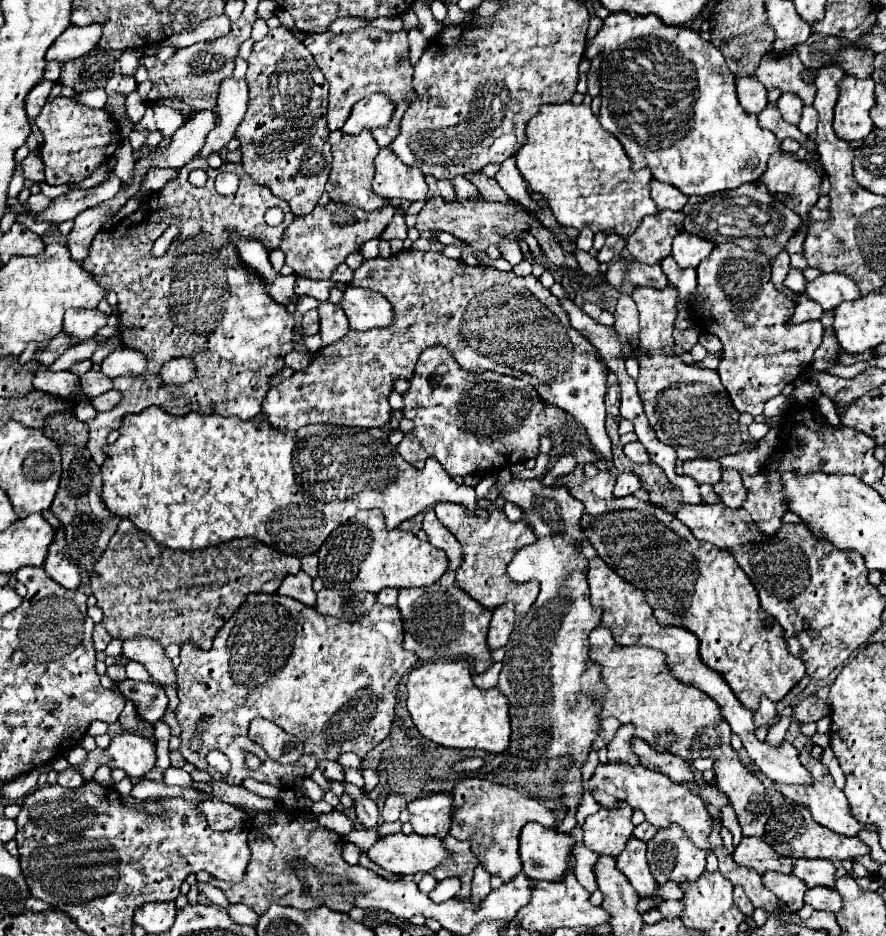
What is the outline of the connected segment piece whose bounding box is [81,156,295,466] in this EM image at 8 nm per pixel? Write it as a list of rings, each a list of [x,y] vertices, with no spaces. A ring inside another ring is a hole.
[[[195,156],[191,162],[187,162],[187,164],[179,170],[179,176],[177,176],[177,178],[169,180],[161,190],[149,194],[149,198],[147,198],[133,214],[129,214],[127,218],[123,218],[121,228],[109,228],[109,230],[97,232],[97,236],[93,238],[93,244],[91,244],[91,252],[89,252],[87,260],[85,260],[81,266],[93,276],[93,280],[95,280],[101,288],[117,292],[117,298],[119,298],[119,318],[121,318],[121,328],[119,328],[119,330],[121,330],[121,342],[123,342],[125,346],[131,346],[131,348],[135,348],[135,350],[141,350],[141,352],[147,356],[147,362],[149,362],[149,364],[147,364],[147,372],[145,372],[143,376],[139,376],[139,378],[133,378],[133,376],[121,376],[121,378],[115,378],[115,380],[113,380],[113,388],[121,392],[121,402],[119,402],[115,408],[111,408],[109,412],[97,412],[97,416],[95,416],[93,420],[87,420],[87,428],[89,428],[89,442],[87,442],[87,448],[89,448],[91,456],[93,456],[93,460],[95,460],[99,466],[101,466],[103,460],[105,460],[103,446],[107,444],[107,434],[109,434],[113,428],[119,428],[119,422],[121,422],[121,418],[123,418],[125,414],[141,412],[141,410],[149,408],[149,406],[159,406],[159,408],[165,408],[165,412],[175,414],[175,416],[185,416],[187,412],[193,412],[193,410],[195,410],[195,412],[201,412],[201,414],[239,416],[241,420],[249,420],[249,418],[253,418],[253,416],[257,416],[257,414],[261,412],[261,400],[265,398],[265,392],[269,392],[269,378],[271,378],[277,370],[281,370],[281,368],[285,366],[283,358],[285,358],[287,352],[293,350],[293,340],[291,340],[291,338],[293,338],[293,326],[295,326],[295,320],[293,320],[293,316],[287,312],[287,308],[285,308],[283,304],[277,304],[277,302],[267,294],[267,286],[265,286],[267,282],[261,280],[257,274],[253,274],[249,268],[245,268],[243,260],[239,258],[239,250],[237,250],[237,246],[231,242],[229,236],[231,236],[233,232],[237,232],[237,234],[243,236],[245,240],[257,240],[257,242],[261,242],[261,246],[263,246],[267,252],[271,252],[271,250],[279,248],[283,230],[285,230],[293,220],[295,220],[295,216],[293,216],[289,204],[285,204],[283,198],[275,196],[267,186],[259,186],[259,184],[245,172],[245,168],[243,168],[241,162],[239,162],[239,164],[233,164],[233,162],[227,162],[227,160],[225,160],[225,162],[221,164],[221,168],[209,168],[207,160],[203,160],[201,156]],[[195,168],[201,168],[201,170],[205,170],[205,172],[209,174],[209,180],[207,180],[207,184],[205,184],[203,188],[191,186],[189,180],[187,180],[189,172],[195,170]],[[219,172],[235,172],[235,174],[239,176],[239,190],[237,190],[235,194],[231,194],[231,196],[221,196],[221,194],[217,194],[217,190],[215,190],[215,176],[217,176]],[[271,206],[279,206],[279,208],[283,208],[283,212],[285,212],[283,222],[281,222],[279,226],[275,226],[275,228],[267,226],[265,220],[263,220],[265,210],[271,208]],[[171,224],[177,224],[177,226],[179,226],[179,230],[181,230],[179,236],[171,242],[169,250],[167,250],[161,258],[151,256],[151,246],[153,246],[153,242],[155,242],[155,240],[163,234],[163,230],[165,230],[167,226],[171,226]],[[175,356],[191,356],[191,358],[193,358],[193,362],[195,362],[195,366],[197,366],[197,376],[195,376],[195,380],[191,380],[191,386],[179,386],[179,388],[175,388],[175,386],[167,386],[165,382],[159,382],[159,368],[161,368],[161,364],[167,362],[167,360],[171,360],[171,358],[175,358]]]

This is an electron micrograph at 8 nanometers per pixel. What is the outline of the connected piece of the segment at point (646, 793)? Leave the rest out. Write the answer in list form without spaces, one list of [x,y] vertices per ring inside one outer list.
[[[623,762],[599,764],[589,778],[589,790],[599,806],[613,808],[617,802],[627,802],[633,810],[641,810],[645,820],[657,828],[667,828],[671,822],[679,824],[697,848],[709,850],[709,812],[703,800],[689,792],[683,784],[673,784],[665,774],[647,770],[645,766],[631,766]]]

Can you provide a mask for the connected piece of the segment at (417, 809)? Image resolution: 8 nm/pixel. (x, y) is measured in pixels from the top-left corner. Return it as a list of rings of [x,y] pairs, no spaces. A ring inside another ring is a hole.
[[[437,792],[409,802],[407,810],[411,814],[411,826],[415,834],[423,836],[439,836],[443,838],[449,832],[449,808],[451,794]]]

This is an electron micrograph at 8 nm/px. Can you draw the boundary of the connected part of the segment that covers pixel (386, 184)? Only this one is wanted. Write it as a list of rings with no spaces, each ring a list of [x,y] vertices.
[[[381,148],[375,158],[373,190],[383,198],[425,200],[427,182],[419,168],[403,164],[389,148]]]

